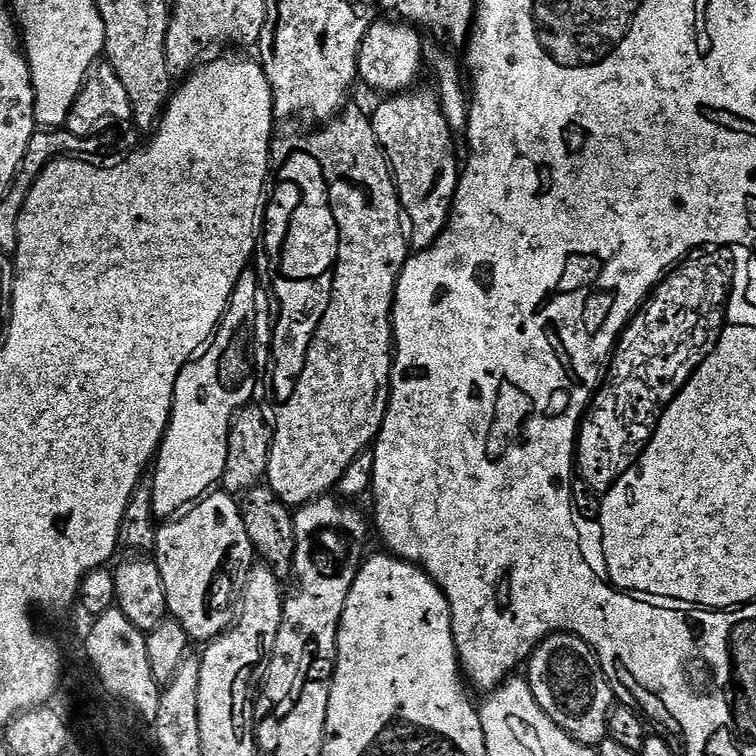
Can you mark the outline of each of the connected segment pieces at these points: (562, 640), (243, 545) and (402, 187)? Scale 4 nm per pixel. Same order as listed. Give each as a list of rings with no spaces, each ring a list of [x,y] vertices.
[[[553,632],[531,649],[526,679],[538,706],[580,744],[598,746],[608,734],[608,714],[614,707],[612,688],[591,646],[572,632]]]
[[[213,491],[179,518],[161,523],[156,529],[154,559],[162,574],[162,586],[166,586],[169,617],[186,630],[189,641],[211,642],[227,632],[238,615],[244,583],[257,559],[237,497]]]
[[[409,90],[385,99],[388,101],[378,105],[376,113],[371,113],[370,119],[374,126],[374,134],[378,134],[378,142],[384,147],[384,153],[388,155],[392,176],[396,179],[396,193],[400,196],[400,206],[406,217],[411,247],[419,250],[432,245],[448,224],[448,214],[452,211],[452,199],[460,181],[462,164],[459,159],[456,161],[457,137],[446,122],[446,114],[442,114],[435,91],[416,91]]]

